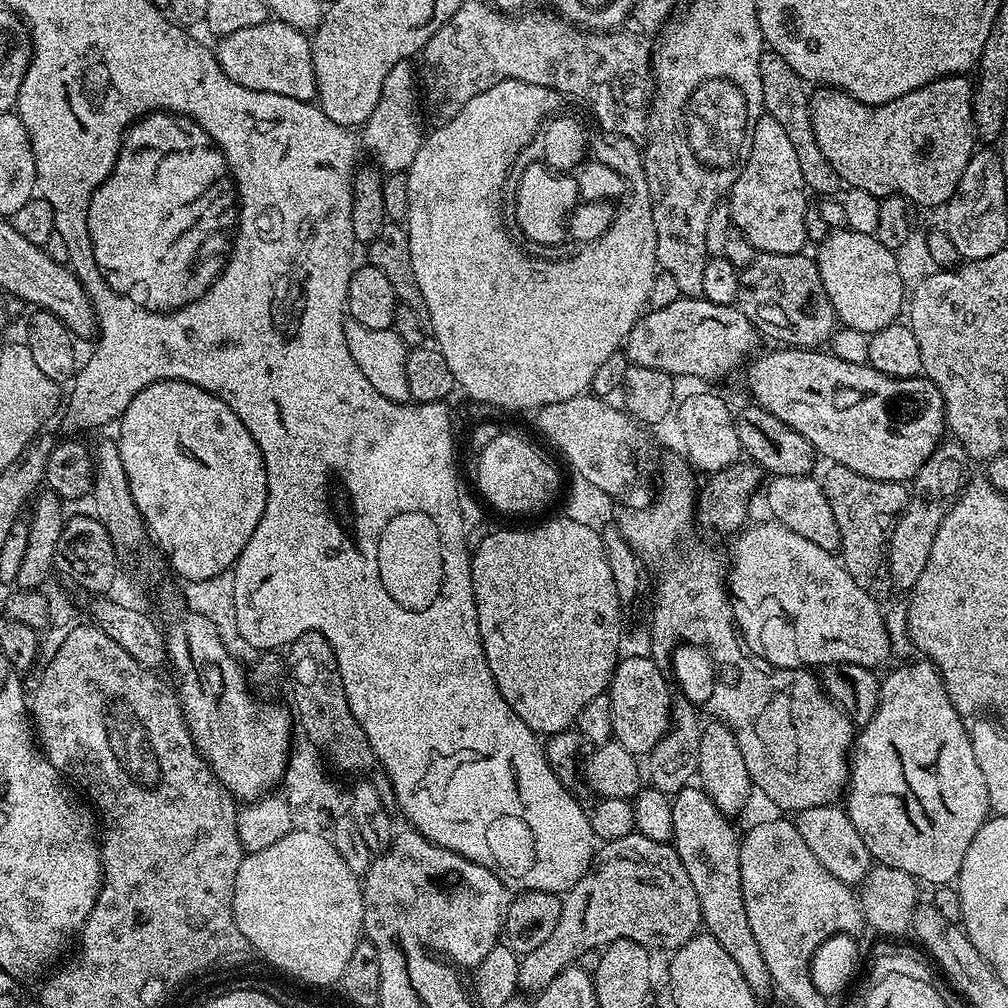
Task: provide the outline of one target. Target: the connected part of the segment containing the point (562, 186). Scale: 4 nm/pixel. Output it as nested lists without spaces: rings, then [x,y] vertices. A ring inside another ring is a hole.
[[[535,162],[522,174],[514,190],[514,214],[523,234],[532,242],[544,246],[560,243],[567,237],[568,218],[579,201],[578,179],[573,175],[555,171],[547,164]]]

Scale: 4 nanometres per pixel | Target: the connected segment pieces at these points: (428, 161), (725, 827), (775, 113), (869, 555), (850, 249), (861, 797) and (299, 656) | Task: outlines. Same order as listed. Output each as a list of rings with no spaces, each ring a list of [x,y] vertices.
[[[517,80],[498,82],[498,86],[490,86],[490,90],[482,90],[482,94],[470,98],[470,102],[466,102],[466,106],[462,106],[462,110],[458,110],[454,118],[443,121],[433,132],[429,131],[424,137],[418,154],[414,154],[414,162],[406,169],[410,186],[410,210],[406,221],[410,262],[414,266],[414,278],[418,290],[422,290],[423,311],[426,313],[431,335],[432,332],[436,335],[435,347],[445,356],[446,365],[450,368],[450,373],[453,374],[460,392],[464,391],[470,399],[477,400],[480,404],[493,404],[496,408],[509,408],[512,412],[524,412],[527,408],[539,410],[550,402],[562,402],[566,398],[587,393],[592,387],[592,379],[598,371],[598,366],[602,366],[602,362],[606,362],[610,354],[623,349],[630,330],[649,307],[650,297],[658,280],[656,277],[656,272],[658,276],[656,263],[658,234],[654,230],[654,210],[650,202],[650,190],[646,186],[644,157],[640,154],[636,154],[633,160],[626,161],[624,168],[622,167],[625,177],[636,176],[633,180],[629,179],[626,184],[628,205],[615,213],[608,232],[598,237],[590,246],[581,247],[579,249],[581,252],[577,256],[572,256],[569,260],[539,260],[536,256],[527,256],[504,233],[504,216],[500,213],[500,191],[505,191],[505,180],[508,178],[512,163],[521,154],[523,148],[535,138],[541,125],[557,111],[556,100],[558,100],[558,93],[553,88],[534,86],[530,82]]]
[[[691,784],[683,788],[671,799],[672,804],[672,845],[684,869],[690,877],[692,886],[696,890],[700,906],[700,922],[703,931],[712,936],[734,958],[734,963],[738,970],[742,970],[742,978],[746,978],[746,986],[757,998],[764,998],[768,988],[773,987],[770,978],[770,970],[766,970],[766,961],[762,959],[762,950],[758,950],[758,941],[755,940],[754,934],[750,930],[750,918],[746,918],[746,902],[742,898],[741,886],[741,860],[740,860],[740,838],[735,834],[731,824],[733,824],[723,812],[717,810],[712,799],[705,794],[704,790],[697,785]]]
[[[765,50],[760,54],[760,77],[762,78],[762,98],[764,99],[764,112],[774,117],[782,126],[788,129],[790,142],[794,142],[794,150],[798,154],[798,166],[802,166],[804,182],[810,182],[810,190],[817,193],[820,198],[832,198],[841,191],[842,181],[834,166],[818,150],[818,142],[812,133],[812,125],[808,123],[809,93],[804,93],[805,81],[800,79],[794,70],[777,52]]]
[[[832,464],[829,469],[822,476],[822,483],[826,498],[830,502],[830,510],[834,510],[834,522],[838,522],[838,552],[843,566],[850,578],[854,578],[854,582],[862,586],[862,590],[873,594],[889,591],[888,540],[900,513],[908,504],[909,489],[903,483],[895,484],[854,474],[854,470],[841,464]]]
[[[832,230],[818,244],[814,259],[822,286],[843,327],[873,333],[897,323],[906,304],[906,285],[899,276],[897,253],[882,246],[875,236],[851,230]]]
[[[916,658],[913,664],[904,664],[896,668],[880,681],[880,701],[878,710],[870,722],[866,722],[855,737],[850,749],[850,767],[848,769],[848,787],[846,789],[846,811],[850,822],[854,822],[854,830],[858,830],[858,838],[862,838],[866,850],[872,855],[876,864],[885,864],[894,870],[906,870],[921,885],[948,886],[955,881],[962,870],[962,858],[966,858],[966,850],[970,850],[970,842],[974,842],[974,834],[989,820],[990,809],[986,794],[986,778],[982,778],[982,770],[978,766],[978,758],[974,758],[974,746],[965,717],[952,705],[944,679],[940,672],[924,658]]]
[[[307,632],[287,645],[287,652],[286,676],[292,679],[292,684],[300,695],[294,712],[299,727],[300,724],[304,727],[301,728],[303,735],[308,736],[323,759],[329,765],[332,763],[338,771],[371,773],[376,764],[376,755],[344,696],[342,674],[338,670],[330,642],[326,642],[321,632]]]

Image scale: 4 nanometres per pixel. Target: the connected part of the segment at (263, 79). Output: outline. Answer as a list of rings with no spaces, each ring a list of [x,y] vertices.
[[[266,19],[258,26],[246,26],[246,30],[238,30],[229,36],[219,37],[217,44],[220,45],[215,45],[214,48],[216,60],[222,66],[226,78],[234,78],[238,86],[246,86],[246,90],[266,90],[270,94],[286,94],[286,98],[298,98],[309,102],[316,100],[311,39],[303,31],[288,24],[287,20]]]

